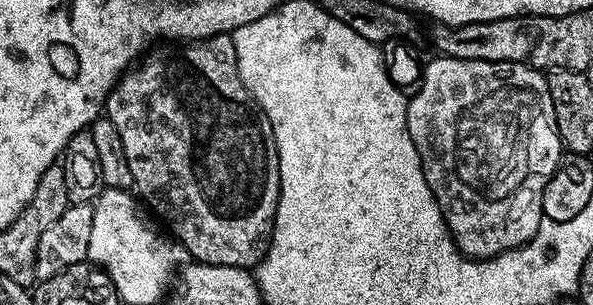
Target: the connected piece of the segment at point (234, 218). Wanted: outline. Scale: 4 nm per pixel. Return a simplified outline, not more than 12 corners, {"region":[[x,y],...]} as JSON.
{"region":[[233,36],[161,45],[103,108],[196,262],[256,268],[277,142]]}

